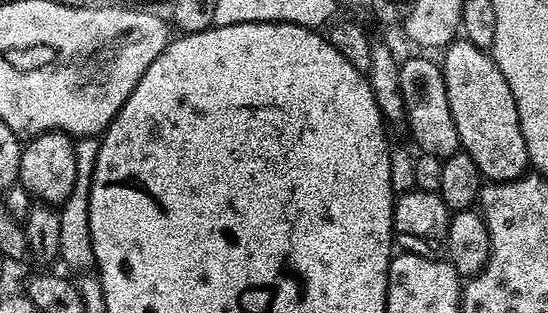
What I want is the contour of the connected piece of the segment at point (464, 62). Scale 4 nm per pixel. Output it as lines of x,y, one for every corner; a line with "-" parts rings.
466,38
454,40
444,49
443,55
445,60
442,59
440,65
447,86
447,106
451,106
451,118
455,118
455,130
459,130
461,148
473,159
475,166
479,166
486,181
514,180
526,175
530,167
527,146
511,86
507,86
507,78
503,78
500,66
493,61
492,55
486,49
473,45

